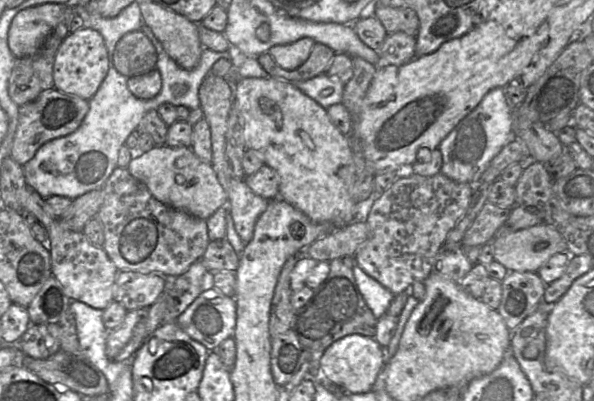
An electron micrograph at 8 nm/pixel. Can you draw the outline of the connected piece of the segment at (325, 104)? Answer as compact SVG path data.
M326 74L318 75L306 81L292 83L325 109L342 102L346 84L341 82L338 77L327 76Z

